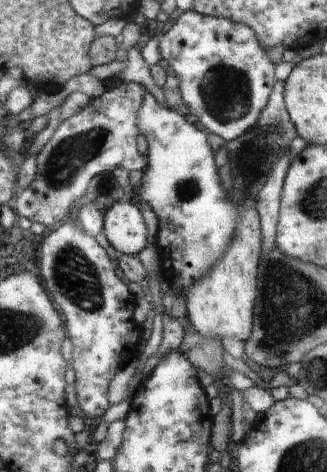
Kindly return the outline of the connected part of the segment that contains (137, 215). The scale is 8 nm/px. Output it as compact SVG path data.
M127 201L117 202L105 214L105 234L121 254L140 254L148 248L148 224L143 209Z

